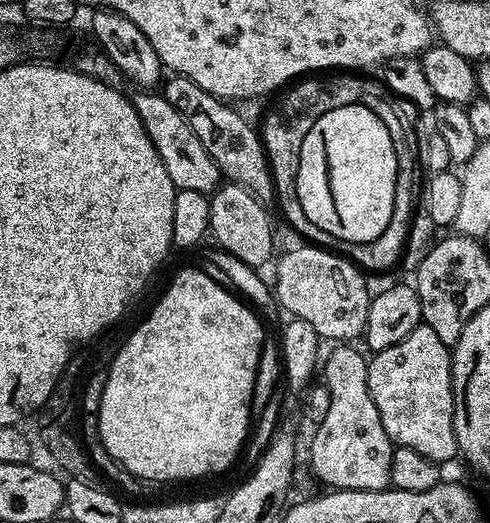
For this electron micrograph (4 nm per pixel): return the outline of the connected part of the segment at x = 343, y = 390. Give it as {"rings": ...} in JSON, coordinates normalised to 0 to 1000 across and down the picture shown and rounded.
{"rings":[[[684,662],[676,675],[665,675],[663,694],[655,704],[655,719],[663,725],[663,740],[671,746],[671,784],[663,799],[649,805],[643,836],[635,841],[635,895],[655,924],[669,935],[718,933],[747,941],[780,941],[798,925],[798,866],[802,845],[790,834],[786,815],[778,807],[778,792],[753,753],[749,728],[751,683],[739,681],[724,662]]]}

